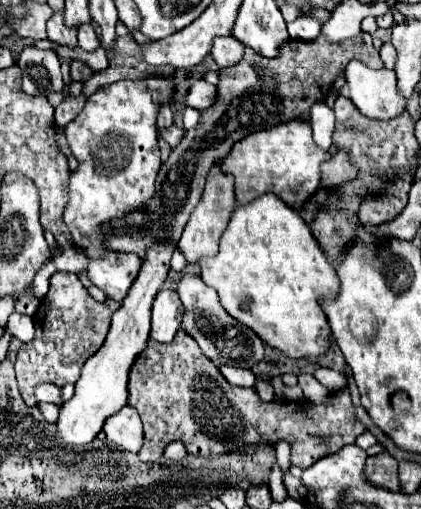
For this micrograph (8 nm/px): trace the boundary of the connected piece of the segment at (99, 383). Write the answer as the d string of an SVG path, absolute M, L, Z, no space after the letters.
M151 246L151 250L147 250L147 254L143 256L143 266L139 270L137 280L129 288L125 300L121 302L121 308L113 314L111 330L107 334L105 344L85 362L81 378L75 384L73 398L61 406L57 420L57 434L63 442L89 444L103 428L103 422L111 414L117 414L127 404L129 370L135 358L139 358L139 354L143 354L143 350L147 348L151 330L151 306L155 294L161 290L169 274L169 260L173 252L175 246Z

